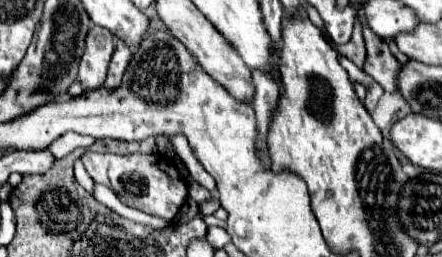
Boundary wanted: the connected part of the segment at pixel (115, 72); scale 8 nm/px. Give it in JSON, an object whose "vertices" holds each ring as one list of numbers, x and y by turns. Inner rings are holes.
{"vertices":[[118,40,118,42,116,42,116,50,114,50,114,54,112,54,110,68,108,68,108,76,106,76,106,82,104,82,104,86,106,86,108,90,112,90,112,88,116,88,116,86,120,84,122,74,124,74,128,62,130,62,130,56,132,56,130,48,124,46,124,42]]}

